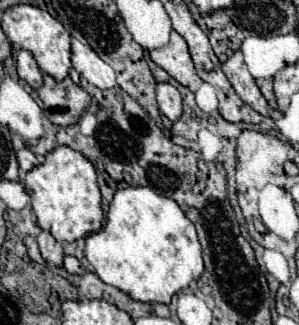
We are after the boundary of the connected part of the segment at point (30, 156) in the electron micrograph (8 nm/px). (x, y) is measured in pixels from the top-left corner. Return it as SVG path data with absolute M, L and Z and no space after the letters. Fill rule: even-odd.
M21 148L17 150L17 160L19 160L19 168L23 172L29 172L31 168L35 168L39 164L39 160L35 158L35 154L29 148Z

